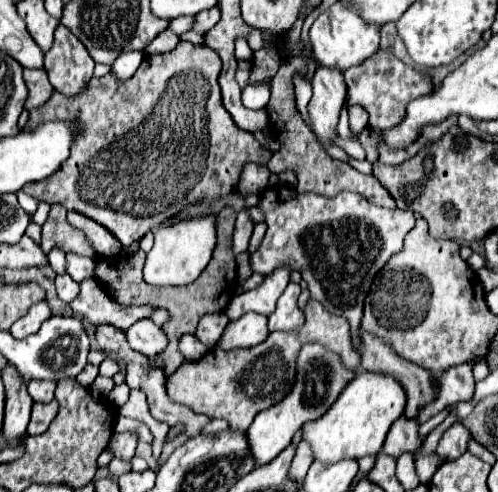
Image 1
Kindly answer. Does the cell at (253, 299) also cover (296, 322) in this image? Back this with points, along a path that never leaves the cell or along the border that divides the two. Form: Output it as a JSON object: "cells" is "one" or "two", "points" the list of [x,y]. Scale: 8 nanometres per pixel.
{"cells":"two","points":[[269,317],[275,312],[277,301],[280,299],[280,296],[284,293],[286,286],[288,286],[288,284],[291,282]]}

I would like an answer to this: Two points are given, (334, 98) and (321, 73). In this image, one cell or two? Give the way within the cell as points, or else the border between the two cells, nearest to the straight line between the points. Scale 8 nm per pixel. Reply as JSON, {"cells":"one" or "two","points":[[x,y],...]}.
{"cells":"one","points":[[334,94]]}

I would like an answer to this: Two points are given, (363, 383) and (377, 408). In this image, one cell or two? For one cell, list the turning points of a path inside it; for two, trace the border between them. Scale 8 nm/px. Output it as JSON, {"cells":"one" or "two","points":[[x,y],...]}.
{"cells":"one","points":[[374,395]]}

